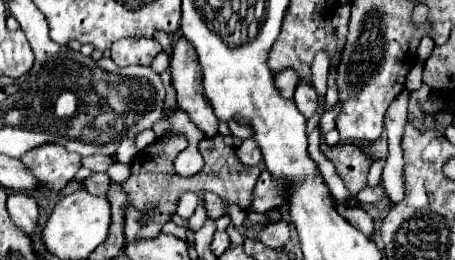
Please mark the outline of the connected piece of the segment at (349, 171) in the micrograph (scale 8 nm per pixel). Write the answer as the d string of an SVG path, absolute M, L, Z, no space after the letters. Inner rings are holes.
M321 133L321 151L335 165L339 177L351 193L351 199L367 185L367 173L371 161L359 153L359 147L353 143L347 145L327 145L325 133Z

